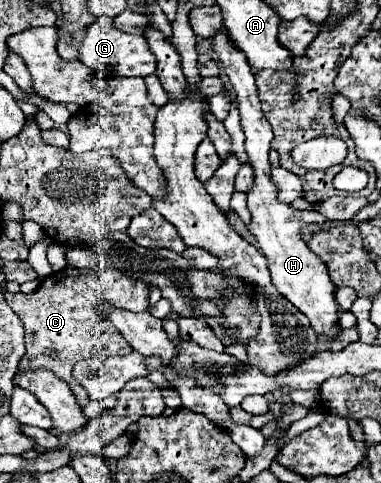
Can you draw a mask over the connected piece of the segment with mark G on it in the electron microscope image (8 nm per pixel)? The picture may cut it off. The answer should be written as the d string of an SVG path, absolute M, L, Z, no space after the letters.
M98 18L86 32L84 32L84 44L80 48L80 62L84 62L88 68L106 72L106 74L118 74L118 76L150 76L156 72L156 58L148 48L146 36L134 36L124 34L114 28L110 18Z

